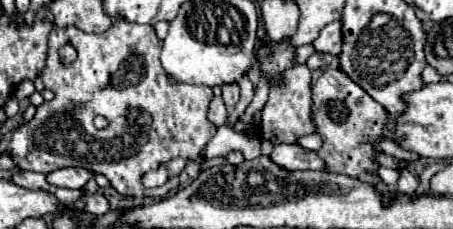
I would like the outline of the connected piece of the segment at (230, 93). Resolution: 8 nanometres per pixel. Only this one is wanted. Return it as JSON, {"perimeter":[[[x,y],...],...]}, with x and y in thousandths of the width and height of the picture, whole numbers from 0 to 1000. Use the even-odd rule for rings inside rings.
{"perimeter":[[[506,371],[506,380],[488,380],[492,397],[492,441],[501,476],[514,476],[528,441],[528,371]]]}

